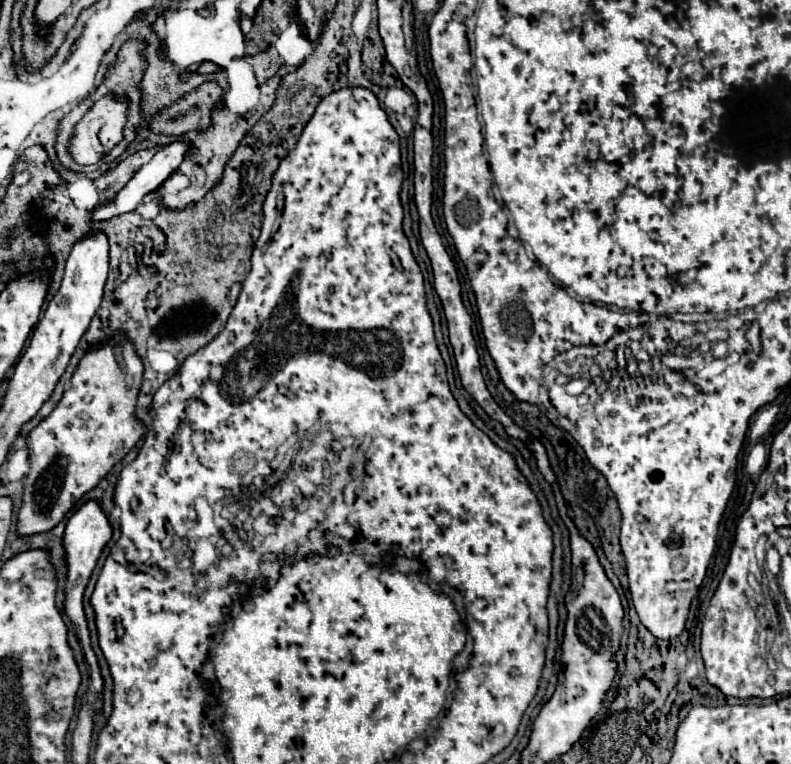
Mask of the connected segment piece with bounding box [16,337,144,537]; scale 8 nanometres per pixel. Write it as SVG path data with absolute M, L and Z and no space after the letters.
M124 337L108 341L100 347L92 347L82 357L78 369L72 375L72 389L64 391L54 411L36 429L32 429L26 439L30 453L30 473L24 477L24 497L16 527L18 537L30 537L54 529L74 507L74 501L80 501L90 489L94 489L100 479L106 477L106 473L134 449L138 439L144 435L144 425L134 417L142 373L144 365L132 343Z

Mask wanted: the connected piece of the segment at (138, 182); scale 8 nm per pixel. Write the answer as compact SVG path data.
M174 141L164 149L160 149L150 163L142 165L134 173L134 177L124 185L124 189L116 195L114 201L102 203L92 213L92 221L100 223L100 221L108 221L110 217L118 217L122 213L132 211L148 193L154 193L178 169L188 147L190 143L186 141Z

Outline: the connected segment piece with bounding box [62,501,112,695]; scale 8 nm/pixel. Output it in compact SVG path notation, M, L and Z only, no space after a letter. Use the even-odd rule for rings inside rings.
M88 501L84 503L70 519L68 519L68 525L66 525L66 531L64 531L64 541L62 541L62 547L66 551L66 563L68 563L68 573L66 573L66 589L64 589L64 613L68 615L68 619L74 623L76 627L76 635L78 635L78 641L82 645L82 651L84 651L84 659L90 667L90 679L88 679L88 691L90 693L102 693L102 675L100 675L100 669L98 669L98 661L96 661L96 655L92 651L92 645L90 645L90 633L88 633L88 625L86 625L86 615L84 615L84 607L82 607L82 595L84 595L84 589L88 585L88 579L92 575L92 569L96 567L98 563L98 557L104 549L104 545L112 539L112 527L106 519L106 515L102 513L98 501Z

